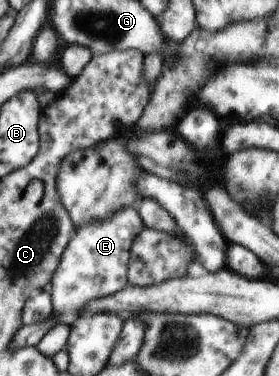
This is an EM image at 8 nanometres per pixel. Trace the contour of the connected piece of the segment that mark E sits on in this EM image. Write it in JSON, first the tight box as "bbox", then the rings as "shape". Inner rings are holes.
{"bbox":[51,206,143,327],"shape":[[[131,206],[119,209],[104,220],[90,220],[76,229],[52,279],[51,295],[58,321],[72,327],[90,300],[114,295],[128,286],[132,242],[143,229],[137,207]]]}

